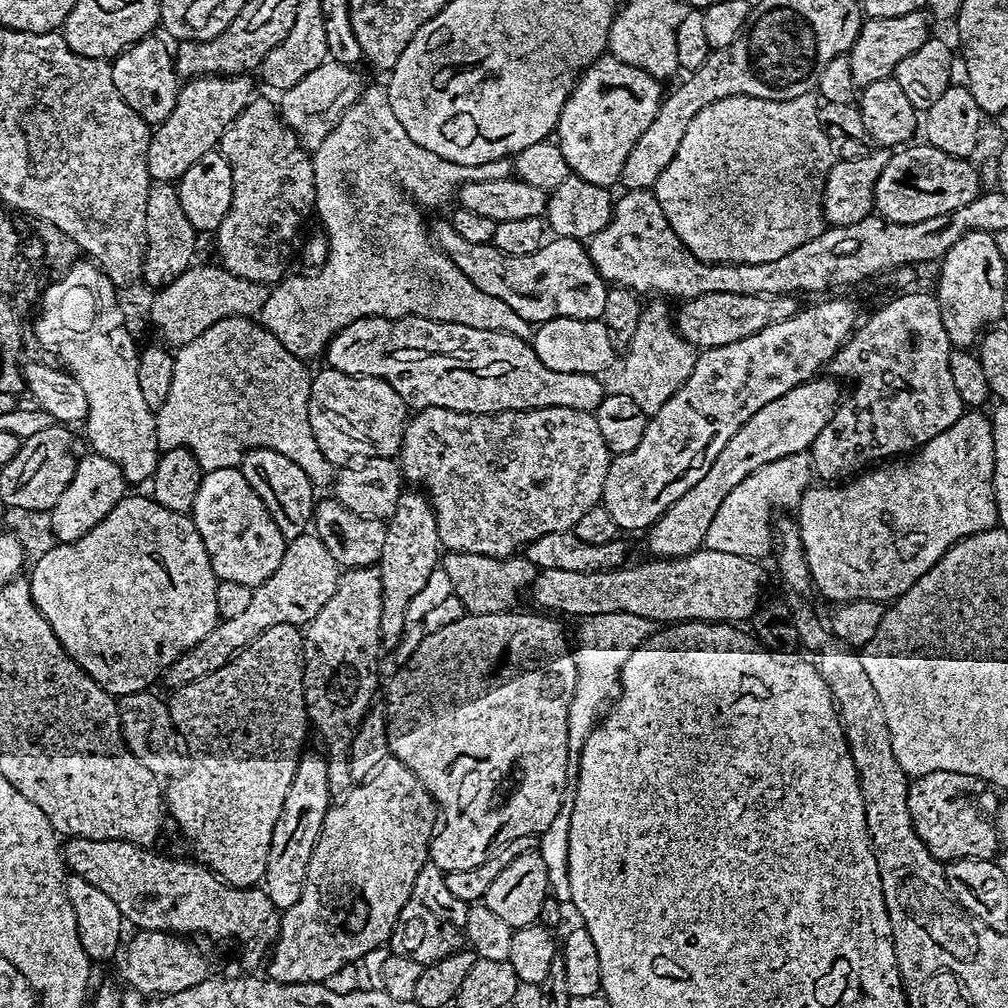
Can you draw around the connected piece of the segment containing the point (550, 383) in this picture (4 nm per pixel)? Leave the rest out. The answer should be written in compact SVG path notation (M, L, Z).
M408 316L400 320L368 317L352 322L329 341L327 356L327 367L342 374L385 380L412 410L445 408L455 412L523 412L526 408L562 406L595 413L606 395L605 389L600 389L599 375L590 372L558 372L542 366L527 339L506 332L476 330L426 317Z

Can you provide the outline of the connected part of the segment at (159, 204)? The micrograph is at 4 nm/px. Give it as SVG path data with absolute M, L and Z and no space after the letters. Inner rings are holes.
M156 182L149 187L142 209L142 280L155 286L163 286L174 282L193 263L192 251L196 248L198 233L186 222L182 208L176 197L175 187L168 182Z

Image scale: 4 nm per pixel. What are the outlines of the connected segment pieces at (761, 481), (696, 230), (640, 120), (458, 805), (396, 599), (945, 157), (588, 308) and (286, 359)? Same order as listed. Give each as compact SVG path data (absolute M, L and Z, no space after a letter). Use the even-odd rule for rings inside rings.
M796 458L789 459L787 464L783 460L770 462L762 466L754 476L734 486L734 490L726 494L726 502L718 506L718 514L714 514L714 522L710 522L710 528L704 539L705 547L720 550L722 553L748 556L755 560L762 559L761 557L767 552L769 555L772 548L772 534L770 524L768 528L768 511L776 507L795 509L799 505L801 496L810 487L809 473L800 472L800 462ZM784 467L788 467L788 480L780 480L780 471Z
M812 94L789 100L731 96L694 114L686 134L682 134L682 146L678 146L674 162L662 170L654 191L670 226L699 260L713 264L774 262L774 258L790 254L790 250L824 231L820 196L834 159L833 145L819 124L817 109L817 97Z
M610 54L599 56L579 73L572 93L562 106L554 133L569 173L599 188L619 185L622 166L626 166L634 142L646 134L646 126L650 126L658 114L662 99L660 88L661 81Z
M491 612L473 616L466 614L442 630L427 633L424 641L412 652L412 657L397 670L388 684L382 711L388 725L388 750L391 759L402 762L426 786L432 795L442 823L435 829L430 845L431 863L440 867L444 873L454 870L474 870L491 853L495 844L508 844L514 838L540 836L548 832L550 822L561 812L566 804L564 787L570 784L570 765L568 762L568 708L576 689L574 660L570 655L570 640L564 637L561 621L546 614L532 612Z
M412 490L401 491L400 497L398 498L398 506L394 510L394 514L386 521L388 529L386 530L386 542L382 545L382 554L380 555L380 563L378 565L380 570L380 581L382 582L382 610L380 618L380 639L382 641L383 647L385 649L392 648L400 640L400 635L406 631L406 625L404 623L404 611L406 606L410 606L417 599L416 595L421 595L424 592L424 587L426 586L426 578L430 578L437 571L438 565L442 560L442 545L440 539L438 538L438 528L436 526L436 516L432 513L432 505L428 503L427 499L423 495L408 492Z
M927 142L916 143L909 143L889 155L874 186L875 211L895 224L926 222L926 218L944 216L974 202L982 191L980 176L971 159L951 156Z
M444 222L436 229L431 229L431 239L437 248L448 257L451 264L463 274L478 290L506 302L514 313L520 315L532 326L545 324L554 318L578 318L579 320L599 320L606 307L606 298L609 285L598 274L592 260L588 257L588 249L581 241L570 240L557 236L549 239L534 254L525 256L507 256L502 254L495 246L489 242L487 244L471 244L454 230L451 222Z
M234 316L214 322L212 326L202 331L202 334L194 338L193 341L186 342L184 345L175 349L174 355L172 356L172 381L166 394L166 402L162 402L162 406L155 409L154 412L157 445L164 450L169 448L185 448L196 459L198 466L204 472L213 472L219 468L235 468L240 463L240 457L248 449L269 448L270 450L276 450L278 454L286 454L286 458L290 458L290 462L302 466L302 470L310 477L313 485L331 485L334 480L334 466L322 454L322 450L318 450L316 439L310 430L310 422L308 421L308 391L312 382L310 372L307 372L304 366L306 364L303 359L287 352L272 333L267 332L259 323L253 322L251 319Z

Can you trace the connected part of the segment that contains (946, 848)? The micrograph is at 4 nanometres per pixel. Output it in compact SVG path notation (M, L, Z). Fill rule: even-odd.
M935 772L925 776L915 777L908 785L908 796L904 804L908 808L908 821L912 825L912 831L920 840L921 849L929 857L932 856L939 862L950 860L992 860L995 852L998 852L998 834L994 829L991 819L988 820L964 797L960 789L961 781L950 772Z

